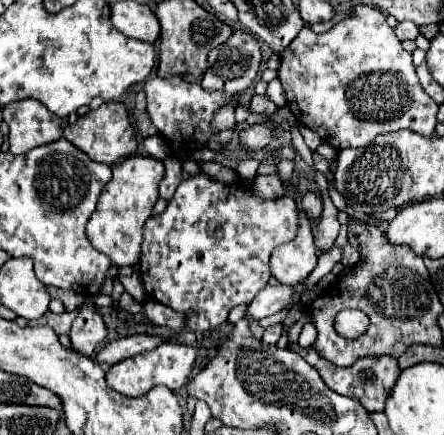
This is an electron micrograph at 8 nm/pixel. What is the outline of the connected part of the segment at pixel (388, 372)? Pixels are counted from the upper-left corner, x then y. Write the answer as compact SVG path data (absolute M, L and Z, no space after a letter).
M294 345L292 349L294 349L296 353L300 353L300 355L320 373L320 377L324 379L324 383L326 383L332 391L360 401L360 405L362 405L368 413L372 413L372 411L384 411L384 401L386 401L386 397L388 397L388 393L390 393L390 389L392 389L392 383L394 383L394 381L398 379L398 375L400 375L400 367L398 367L396 359L394 359L394 357L388 357L388 355L384 355L384 357L362 357L362 359L358 359L354 365L350 365L350 367L344 369L344 367L338 367L338 365L334 365L334 363L328 363L328 361L322 359L314 349L302 349L302 347L298 347L298 345Z

